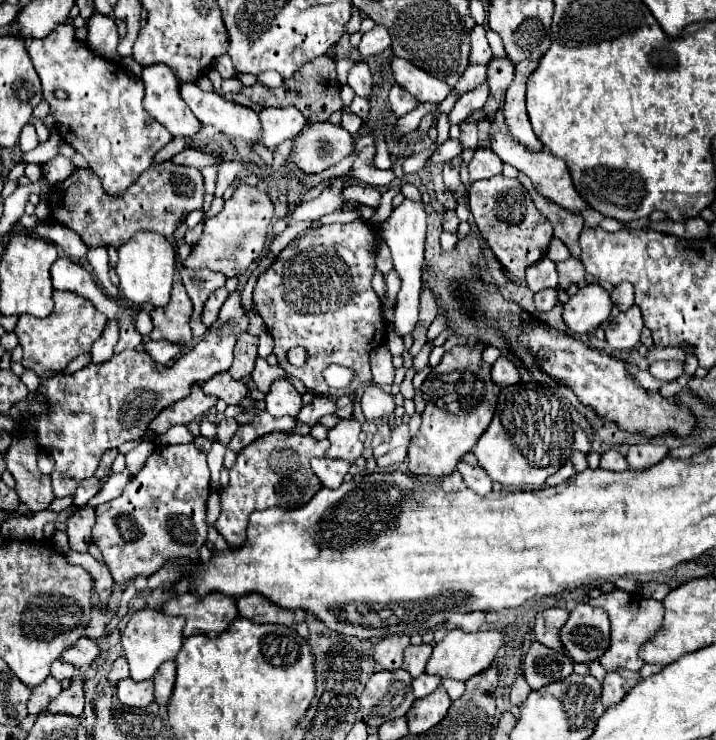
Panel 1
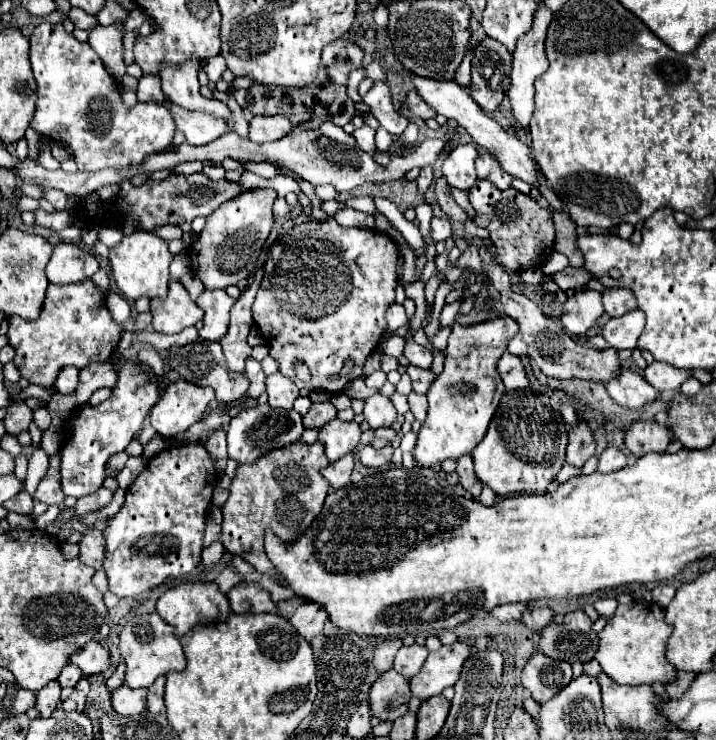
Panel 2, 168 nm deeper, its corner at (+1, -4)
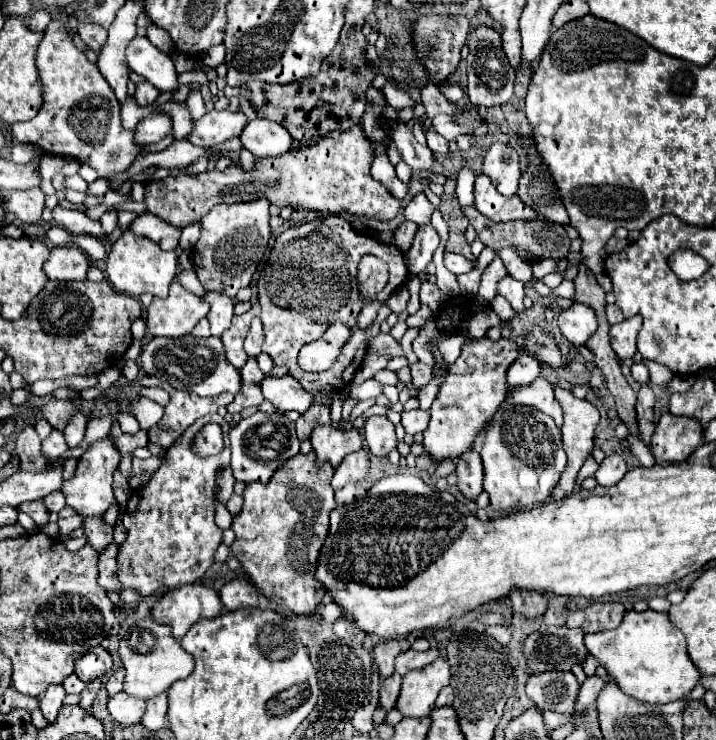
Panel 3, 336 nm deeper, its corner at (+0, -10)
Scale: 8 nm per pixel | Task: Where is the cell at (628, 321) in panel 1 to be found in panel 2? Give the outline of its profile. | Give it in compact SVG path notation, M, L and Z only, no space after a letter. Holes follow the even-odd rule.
M641 310L627 312L619 318L611 318L603 326L603 338L609 342L609 346L623 350L623 348L635 348L637 338L645 328L645 314Z

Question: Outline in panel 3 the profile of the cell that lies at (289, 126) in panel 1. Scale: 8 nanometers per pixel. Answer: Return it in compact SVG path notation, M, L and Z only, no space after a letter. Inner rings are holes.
M252 120L240 134L244 148L256 158L286 154L292 146L292 136L272 120Z

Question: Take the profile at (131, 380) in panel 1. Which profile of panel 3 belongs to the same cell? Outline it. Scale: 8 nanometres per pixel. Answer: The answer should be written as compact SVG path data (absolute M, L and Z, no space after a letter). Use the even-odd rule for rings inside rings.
M106 436L104 440L94 442L78 460L78 468L76 468L76 476L72 480L66 480L62 486L64 496L68 498L68 506L72 506L78 514L84 516L104 516L106 510L114 504L114 490L112 490L112 474L118 468L120 462L120 454L118 450L114 450L110 436Z

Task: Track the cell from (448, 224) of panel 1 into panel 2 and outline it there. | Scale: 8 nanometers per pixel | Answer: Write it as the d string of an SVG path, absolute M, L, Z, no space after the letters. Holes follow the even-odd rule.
M433 218L431 220L431 236L435 242L439 240L449 240L453 238L453 228L451 228L451 222L447 218Z

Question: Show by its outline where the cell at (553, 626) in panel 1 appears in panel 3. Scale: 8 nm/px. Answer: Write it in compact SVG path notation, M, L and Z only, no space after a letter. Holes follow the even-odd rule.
M510 592L510 600L514 604L514 612L524 614L526 618L536 618L546 612L546 596L540 592Z

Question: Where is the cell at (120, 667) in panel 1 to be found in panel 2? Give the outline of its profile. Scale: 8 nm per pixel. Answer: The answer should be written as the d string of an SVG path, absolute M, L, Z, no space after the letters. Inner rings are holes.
M119 662L117 670L115 670L115 672L111 674L111 678L107 680L107 688L109 688L109 690L115 690L115 688L123 686L123 682L125 682L125 662Z

